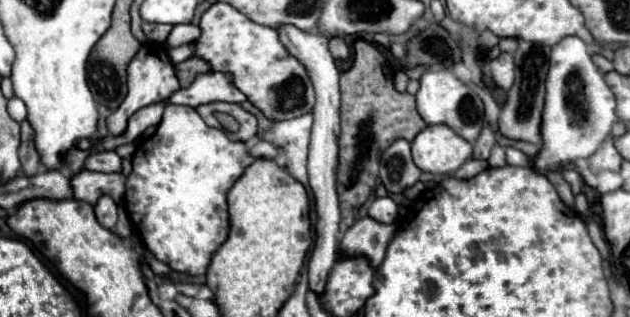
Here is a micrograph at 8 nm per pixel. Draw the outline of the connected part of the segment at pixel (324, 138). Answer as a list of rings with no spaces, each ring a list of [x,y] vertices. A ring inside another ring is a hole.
[[[279,27],[279,39],[283,39],[283,45],[291,55],[295,55],[309,71],[311,81],[315,85],[317,103],[313,107],[313,133],[311,133],[311,147],[309,147],[309,185],[315,195],[315,207],[317,207],[317,241],[315,249],[309,259],[309,289],[321,297],[325,293],[327,277],[337,261],[337,243],[339,243],[339,205],[337,205],[337,191],[335,191],[335,179],[337,179],[337,141],[339,141],[339,71],[335,67],[335,61],[327,49],[327,39],[319,37],[315,33],[299,31],[297,27]]]

